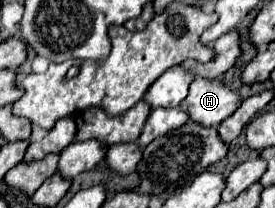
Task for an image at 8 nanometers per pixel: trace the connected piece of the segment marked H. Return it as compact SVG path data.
M195 77L189 95L183 99L181 109L189 115L191 121L203 127L217 127L239 107L239 97L227 89L219 79L207 81Z

